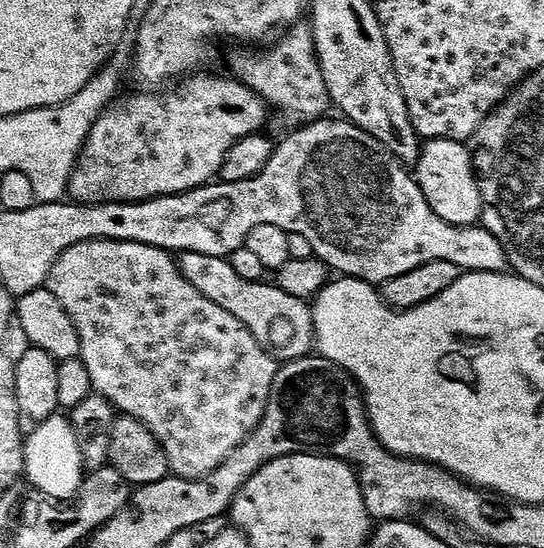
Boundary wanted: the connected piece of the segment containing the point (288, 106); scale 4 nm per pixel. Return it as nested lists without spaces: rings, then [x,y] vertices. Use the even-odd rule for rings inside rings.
[[[295,24],[269,48],[259,50],[262,50],[259,54],[231,56],[233,77],[261,96],[271,111],[279,110],[283,120],[291,122],[291,127],[298,128],[303,124],[325,119],[329,115],[326,113],[332,110],[330,93],[324,84],[324,72],[320,72],[314,47],[314,33],[310,31],[309,25]],[[270,48],[271,50],[266,50]]]

